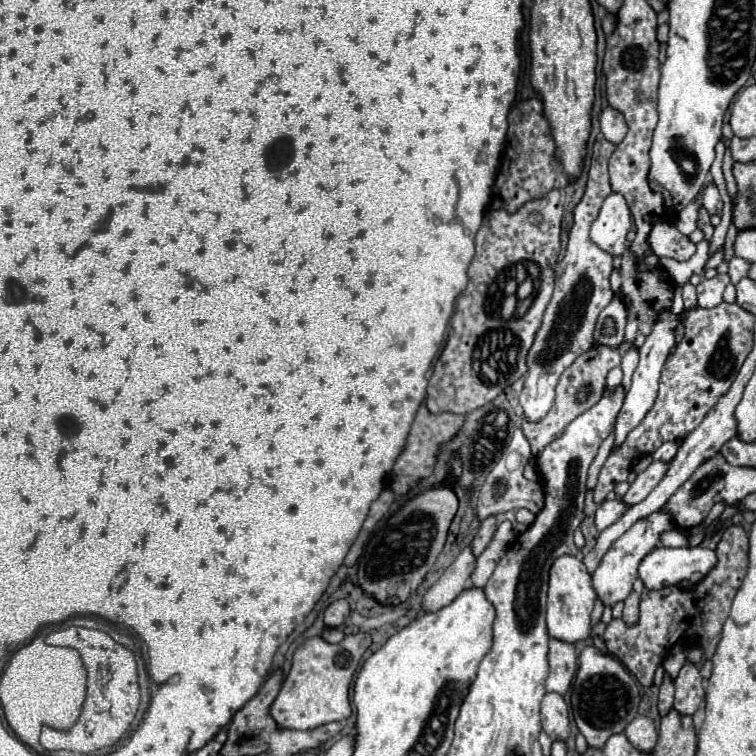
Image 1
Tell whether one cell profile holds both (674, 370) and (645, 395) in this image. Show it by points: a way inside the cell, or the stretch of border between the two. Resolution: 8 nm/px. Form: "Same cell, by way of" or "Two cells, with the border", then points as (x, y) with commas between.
Two cells, with the border (621, 444), (627, 439), (627, 434), (641, 423), (641, 420), (645, 418), (647, 412), (653, 407), (657, 397), (659, 378), (665, 362), (670, 356)

